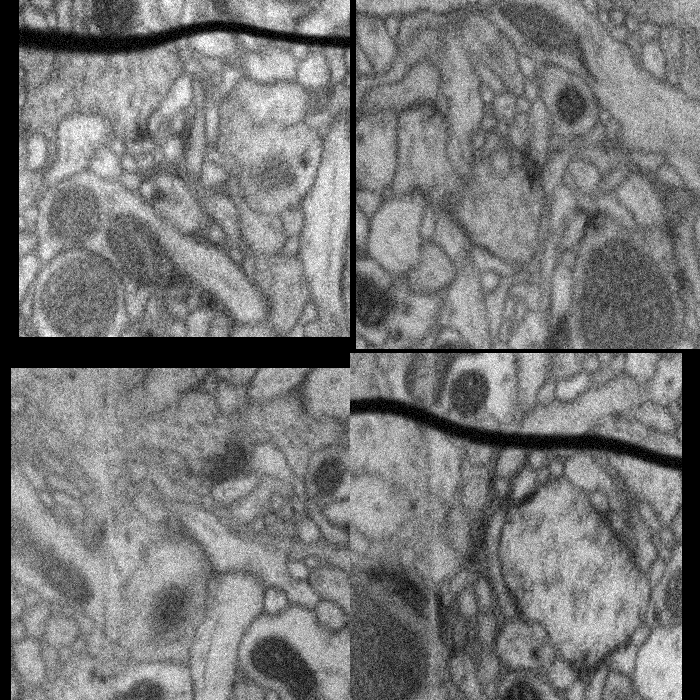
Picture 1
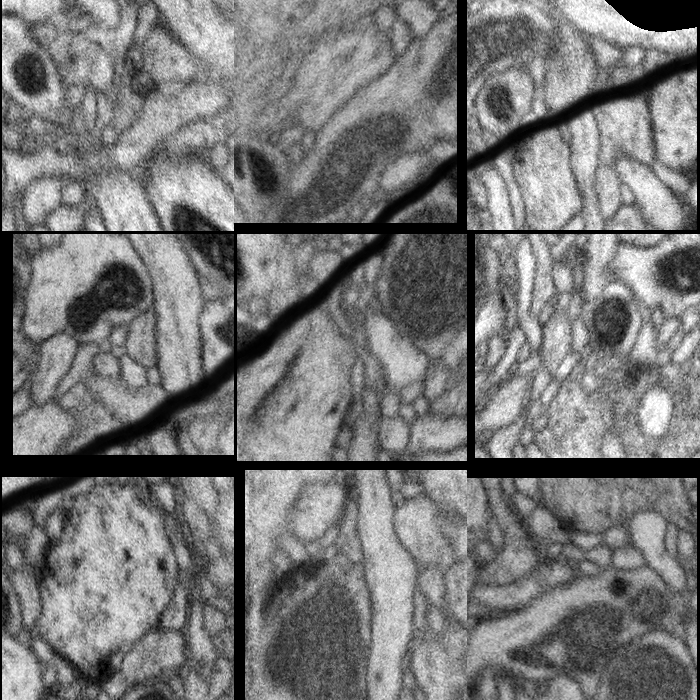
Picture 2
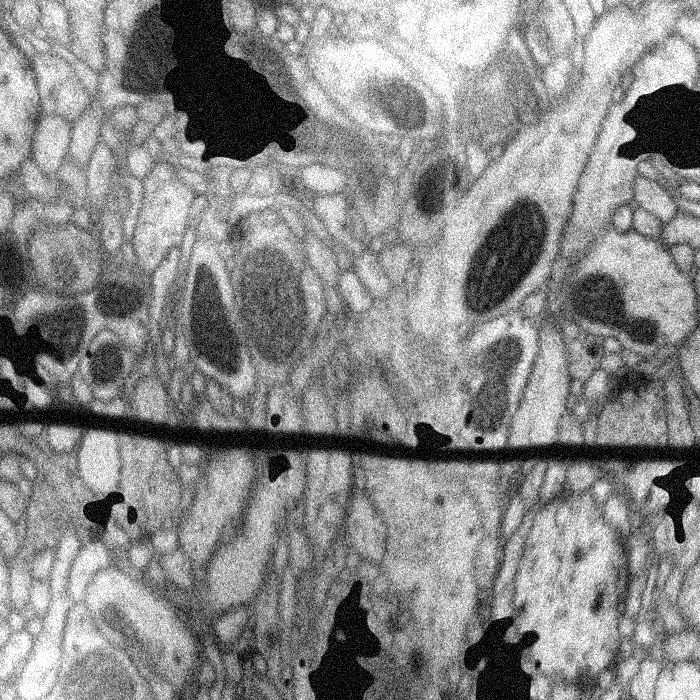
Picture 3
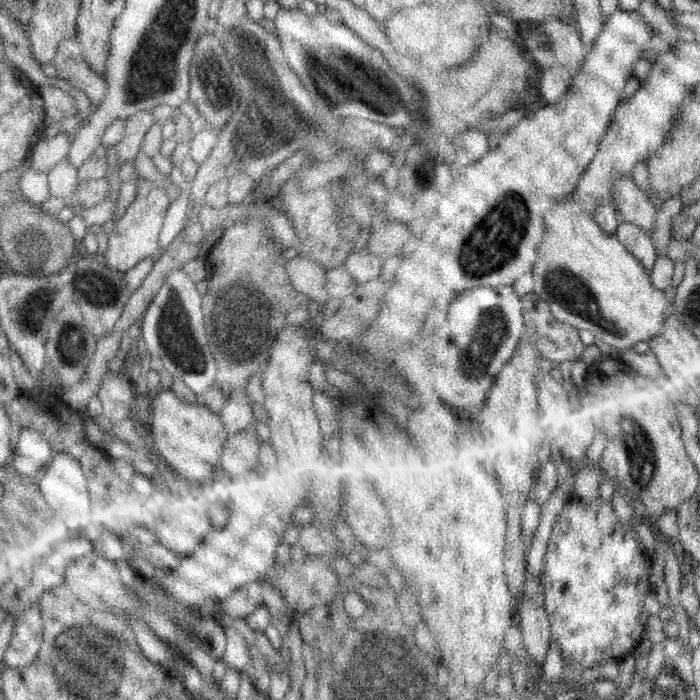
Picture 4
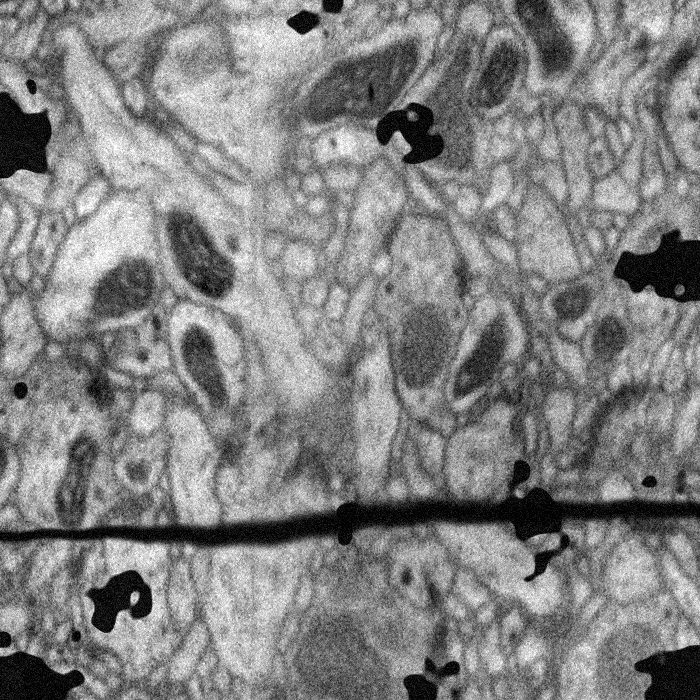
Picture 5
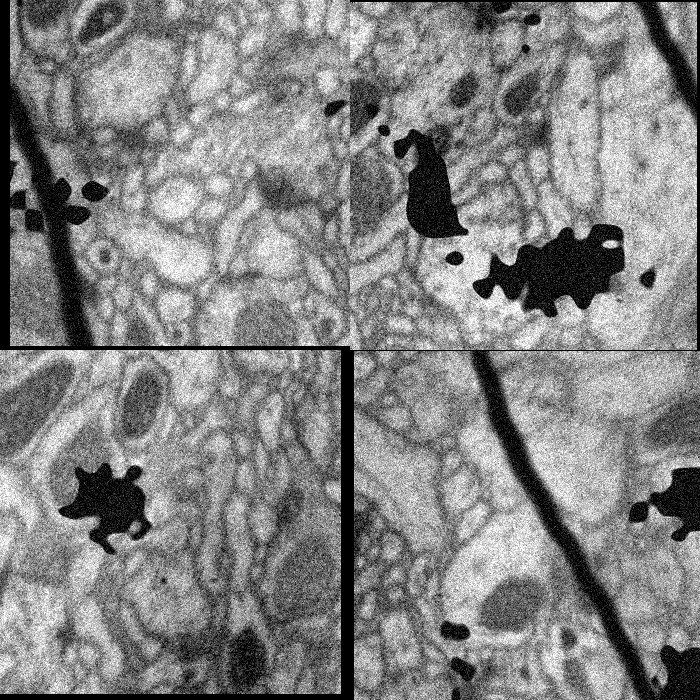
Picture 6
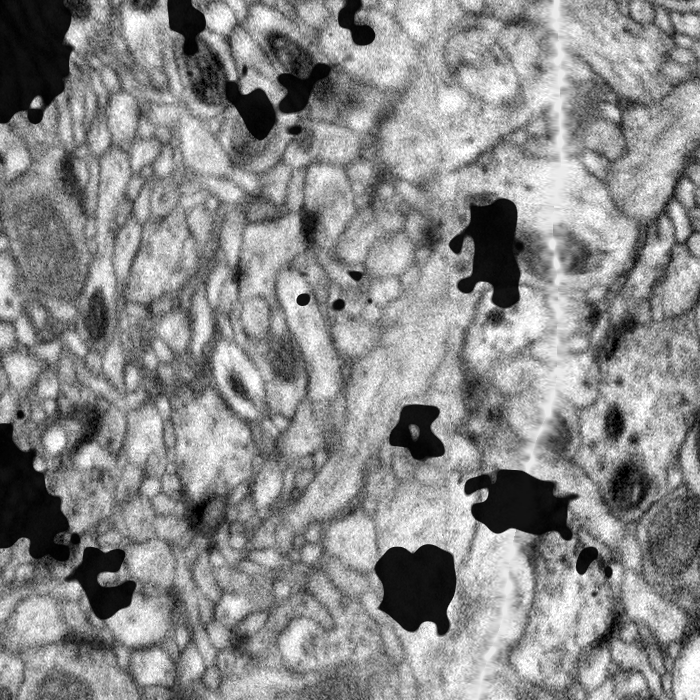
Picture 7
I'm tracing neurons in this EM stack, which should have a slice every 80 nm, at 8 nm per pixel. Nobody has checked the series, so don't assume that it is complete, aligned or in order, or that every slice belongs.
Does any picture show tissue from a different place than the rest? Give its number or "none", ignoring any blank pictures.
none

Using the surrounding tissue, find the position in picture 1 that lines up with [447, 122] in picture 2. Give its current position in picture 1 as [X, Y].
[618, 135]

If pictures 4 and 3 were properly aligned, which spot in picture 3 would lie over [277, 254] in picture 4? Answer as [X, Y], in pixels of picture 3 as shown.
[301, 241]

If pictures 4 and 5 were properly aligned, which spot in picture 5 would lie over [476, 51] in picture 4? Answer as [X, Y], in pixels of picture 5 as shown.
[212, 58]

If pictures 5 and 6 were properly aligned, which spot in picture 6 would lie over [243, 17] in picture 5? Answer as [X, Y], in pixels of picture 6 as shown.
[580, 362]

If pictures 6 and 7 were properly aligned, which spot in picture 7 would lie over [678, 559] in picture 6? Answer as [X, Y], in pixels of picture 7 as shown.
[349, 216]

